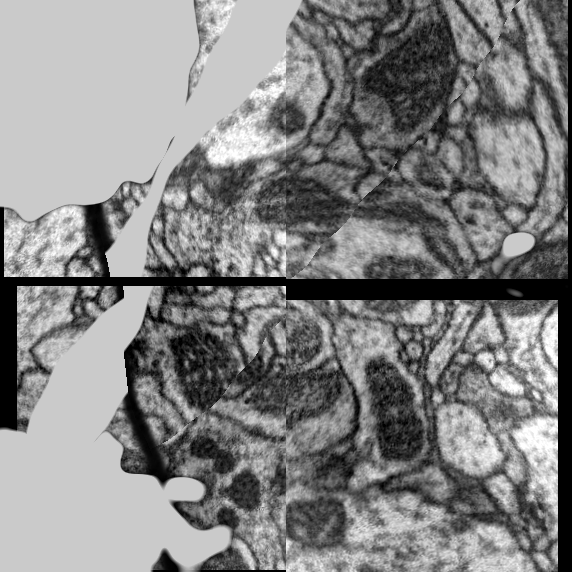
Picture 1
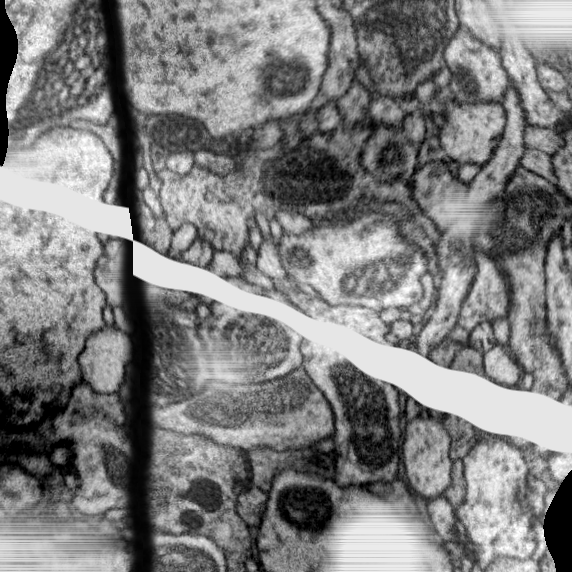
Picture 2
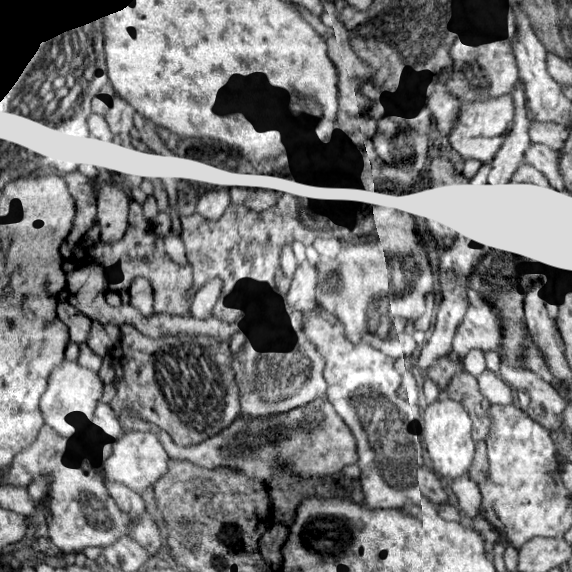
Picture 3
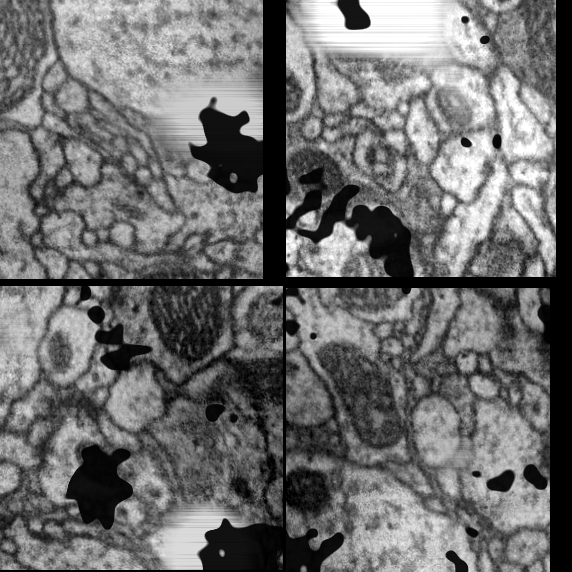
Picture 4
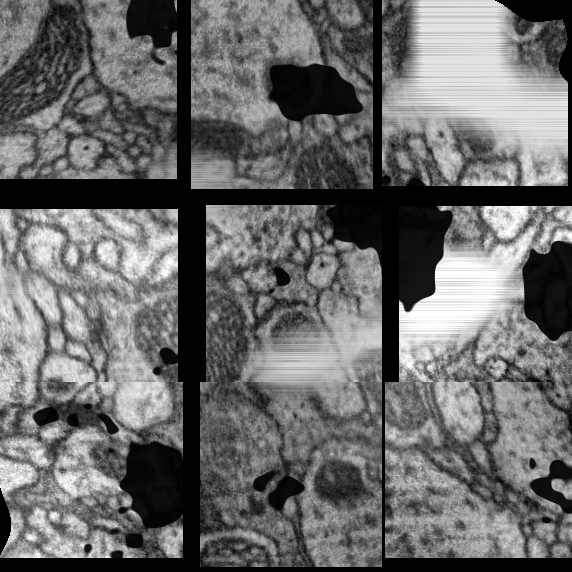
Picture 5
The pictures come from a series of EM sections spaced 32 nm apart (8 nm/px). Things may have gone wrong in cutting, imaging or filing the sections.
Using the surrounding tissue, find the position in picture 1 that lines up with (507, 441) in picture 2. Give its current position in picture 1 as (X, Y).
(545, 410)

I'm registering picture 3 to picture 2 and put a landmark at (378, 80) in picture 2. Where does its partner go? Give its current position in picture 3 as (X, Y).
(378, 86)

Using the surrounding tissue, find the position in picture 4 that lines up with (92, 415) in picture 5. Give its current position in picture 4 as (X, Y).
(86, 408)

